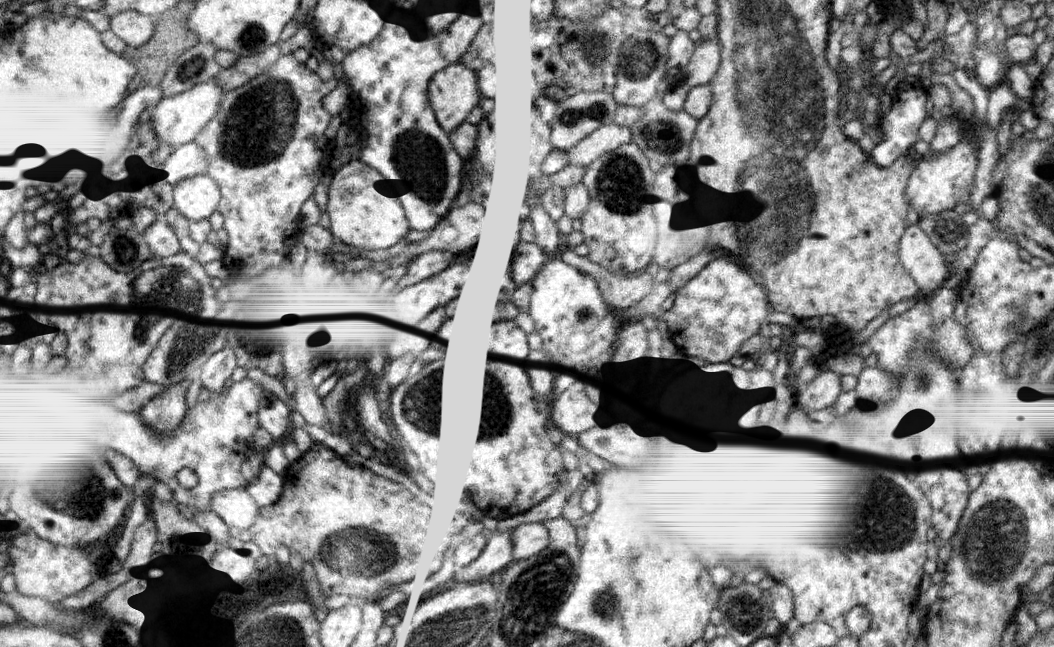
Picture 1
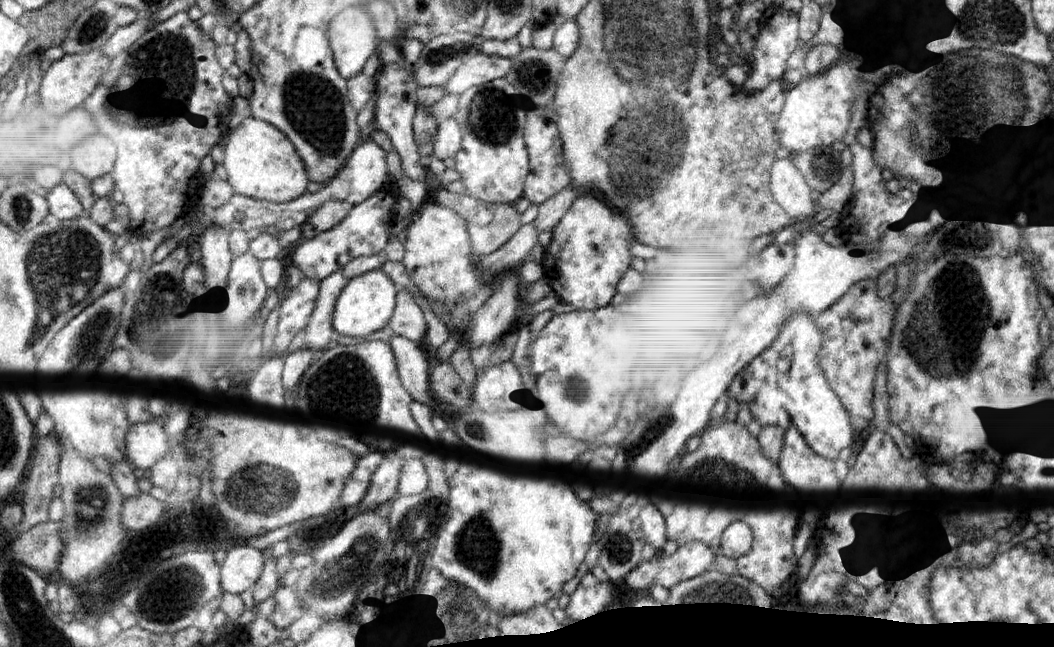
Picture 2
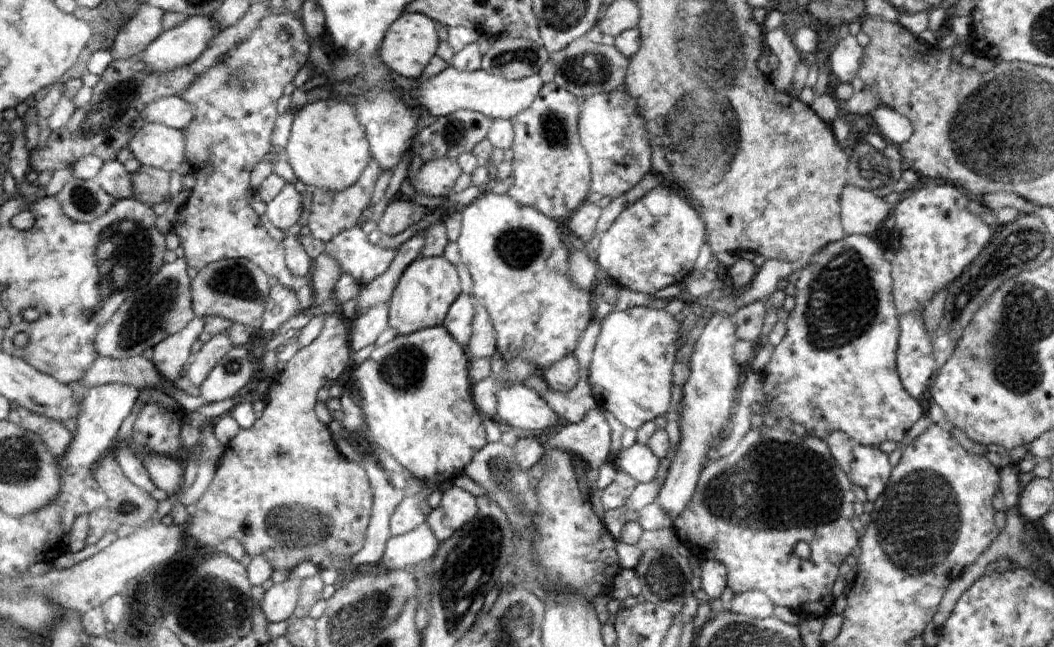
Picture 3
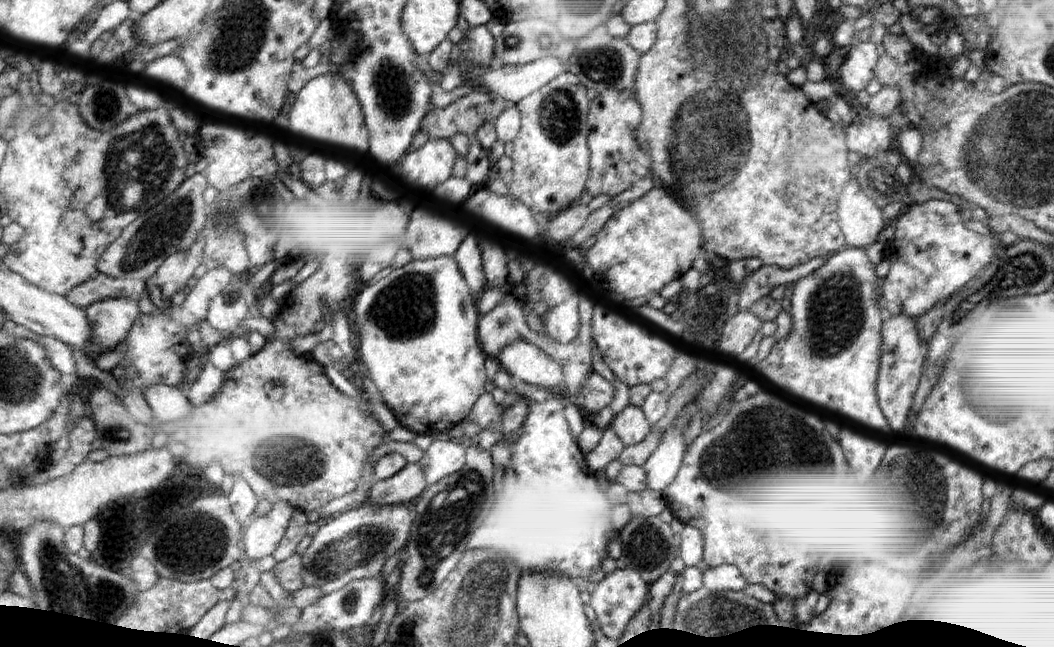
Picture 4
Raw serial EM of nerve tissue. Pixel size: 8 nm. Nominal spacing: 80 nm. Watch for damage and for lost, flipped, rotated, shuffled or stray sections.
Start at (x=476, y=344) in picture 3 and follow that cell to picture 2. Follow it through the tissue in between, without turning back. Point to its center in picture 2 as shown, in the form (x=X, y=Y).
(x=408, y=320)

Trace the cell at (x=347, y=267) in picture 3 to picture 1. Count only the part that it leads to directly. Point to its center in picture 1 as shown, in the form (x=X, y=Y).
(x=416, y=303)

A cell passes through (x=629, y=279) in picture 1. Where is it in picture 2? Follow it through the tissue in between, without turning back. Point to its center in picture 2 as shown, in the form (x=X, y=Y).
(x=490, y=226)

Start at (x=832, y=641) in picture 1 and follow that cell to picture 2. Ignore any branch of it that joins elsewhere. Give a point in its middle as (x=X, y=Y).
(x=689, y=561)

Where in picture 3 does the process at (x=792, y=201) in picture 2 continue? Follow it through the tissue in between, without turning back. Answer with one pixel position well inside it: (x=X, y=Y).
(x=863, y=213)

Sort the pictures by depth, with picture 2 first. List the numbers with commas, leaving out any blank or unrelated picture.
2, 1, 4, 3

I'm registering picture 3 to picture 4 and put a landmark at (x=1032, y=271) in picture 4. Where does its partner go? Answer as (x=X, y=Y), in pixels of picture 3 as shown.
(x=1033, y=245)

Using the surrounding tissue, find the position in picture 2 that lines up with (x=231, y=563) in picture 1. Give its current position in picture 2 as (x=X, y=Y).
(x=131, y=508)

